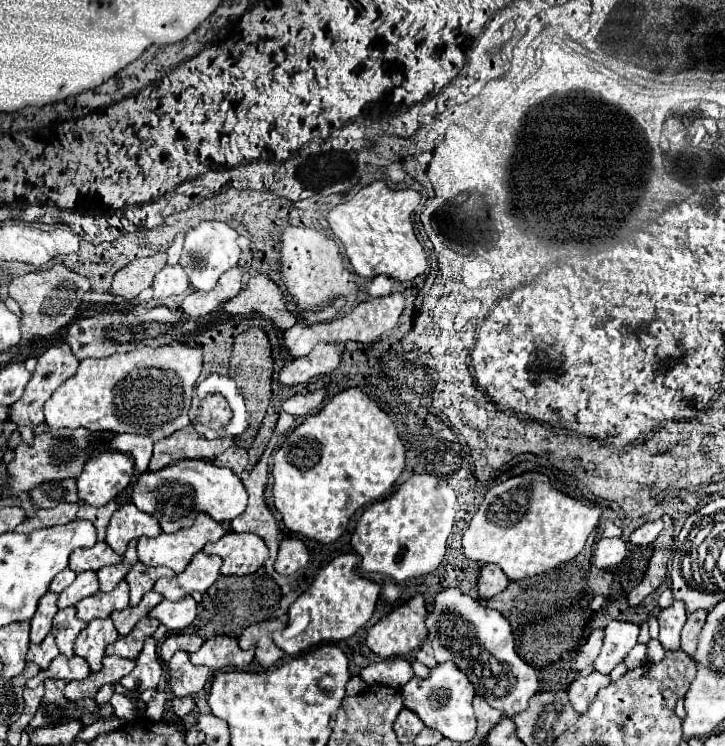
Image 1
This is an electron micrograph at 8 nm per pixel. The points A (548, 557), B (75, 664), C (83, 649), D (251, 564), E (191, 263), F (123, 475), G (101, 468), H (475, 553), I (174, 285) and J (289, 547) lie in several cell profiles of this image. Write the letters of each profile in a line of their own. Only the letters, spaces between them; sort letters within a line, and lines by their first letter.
A H
B
C
D
E
F G
I
J

